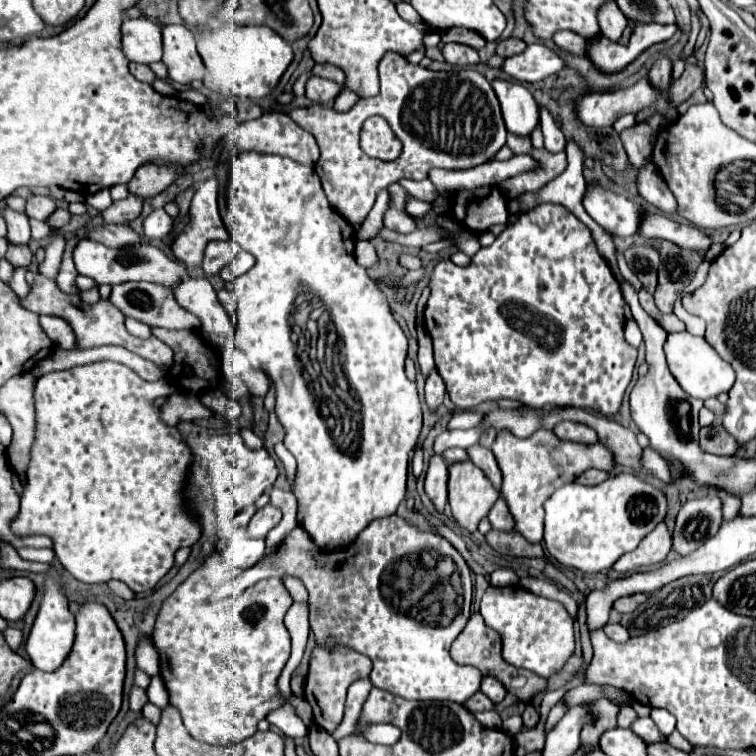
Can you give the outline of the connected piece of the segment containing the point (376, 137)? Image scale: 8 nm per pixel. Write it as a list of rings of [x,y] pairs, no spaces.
[[[369,117],[361,129],[361,149],[375,159],[391,161],[401,155],[401,141],[381,117]]]

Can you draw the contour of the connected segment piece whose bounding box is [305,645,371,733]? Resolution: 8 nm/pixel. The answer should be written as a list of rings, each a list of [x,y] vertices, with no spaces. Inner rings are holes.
[[[315,647],[311,655],[311,665],[307,673],[307,683],[305,683],[305,699],[313,707],[315,723],[319,723],[327,733],[331,733],[343,717],[343,705],[345,705],[345,693],[349,685],[357,679],[365,679],[371,671],[371,661],[369,657],[351,651],[347,647],[335,647],[333,651],[327,651],[323,647]]]

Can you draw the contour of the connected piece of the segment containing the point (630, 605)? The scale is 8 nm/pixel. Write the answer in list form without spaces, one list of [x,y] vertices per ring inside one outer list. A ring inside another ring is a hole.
[[[639,593],[639,595],[627,595],[627,597],[617,599],[617,603],[613,603],[613,607],[615,607],[621,615],[625,615],[625,613],[635,611],[637,605],[641,605],[645,599],[647,599],[647,595],[641,595],[641,593]]]

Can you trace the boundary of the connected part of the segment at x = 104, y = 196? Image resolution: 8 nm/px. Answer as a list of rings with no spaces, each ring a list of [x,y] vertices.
[[[101,189],[101,191],[93,193],[93,195],[87,195],[85,201],[87,201],[87,205],[95,207],[97,211],[103,211],[103,209],[107,209],[113,203],[113,199],[109,195],[109,189]]]

